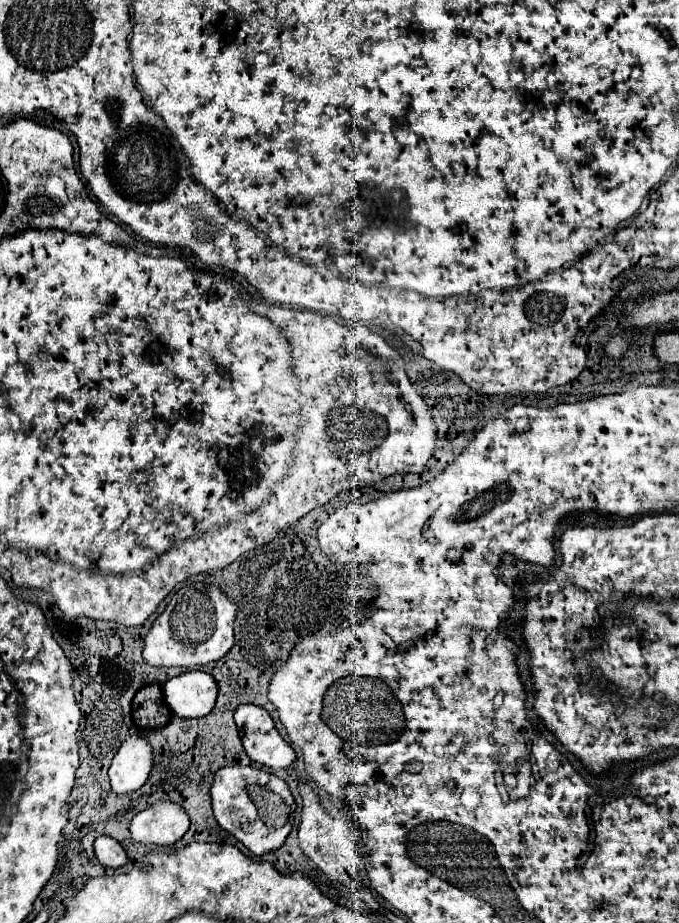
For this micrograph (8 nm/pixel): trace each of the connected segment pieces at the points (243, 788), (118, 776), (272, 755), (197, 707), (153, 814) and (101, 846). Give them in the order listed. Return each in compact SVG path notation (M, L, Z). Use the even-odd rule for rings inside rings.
M226 766L216 772L210 794L214 818L220 828L238 838L252 854L274 852L288 838L292 826L286 824L296 810L296 802L282 778L254 766Z
M128 736L112 758L108 776L114 794L128 794L138 790L152 770L152 748L142 736Z
M254 704L238 706L234 720L246 754L268 768L288 768L296 754L292 746L280 736L270 714Z
M194 670L170 678L162 686L162 692L172 714L182 720L188 720L202 718L214 708L218 686L214 684L214 678L206 672Z
M160 800L158 804L138 812L130 822L132 840L154 846L172 846L190 826L186 812L172 802Z
M110 836L96 838L94 854L104 868L122 868L128 862L124 848Z

